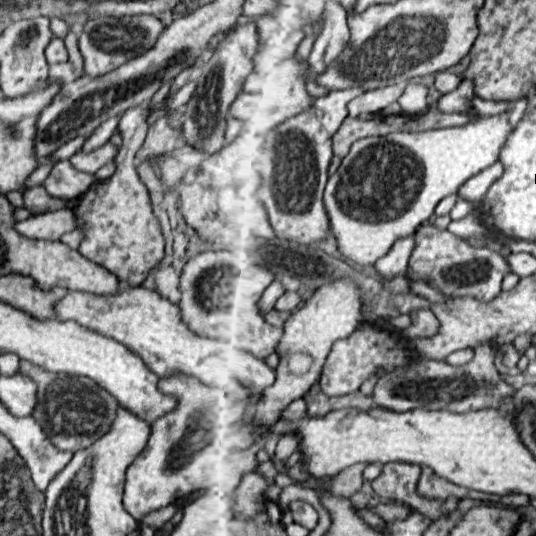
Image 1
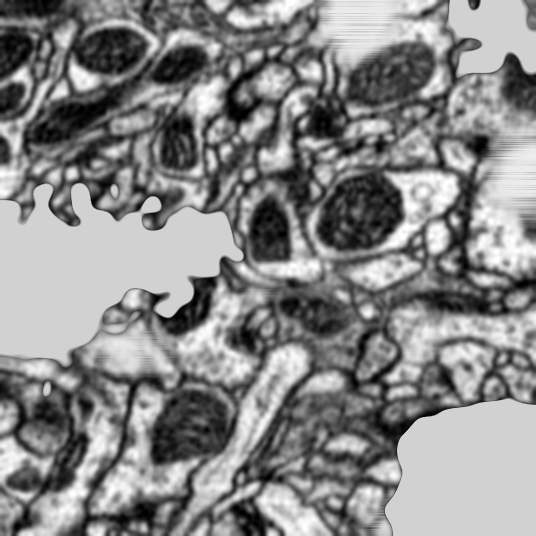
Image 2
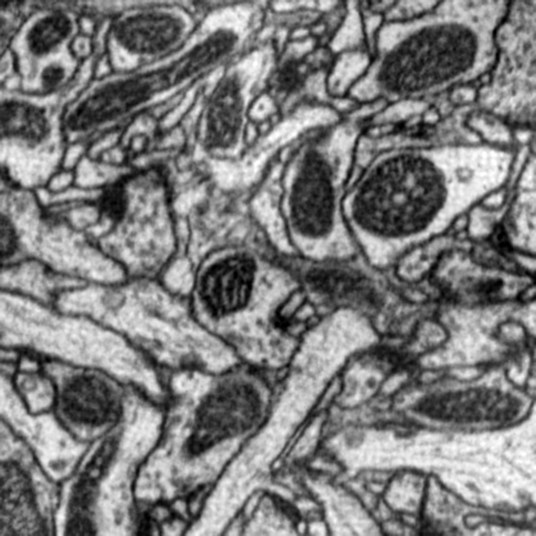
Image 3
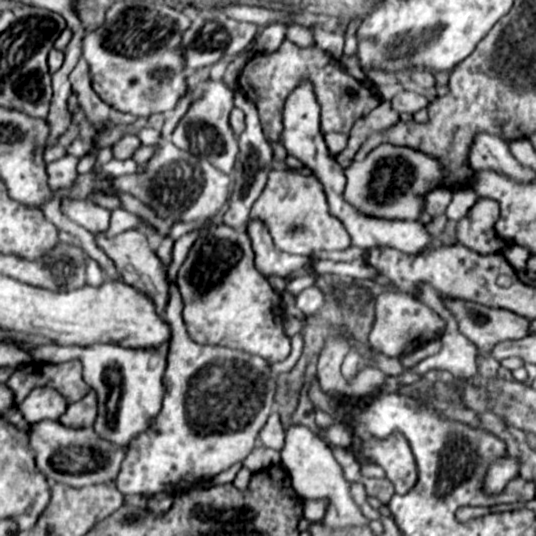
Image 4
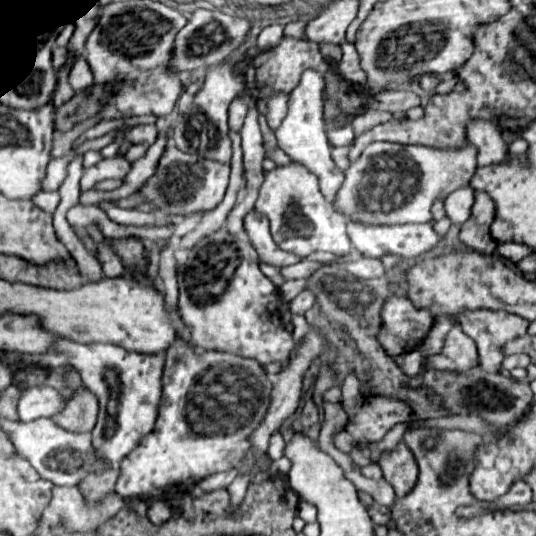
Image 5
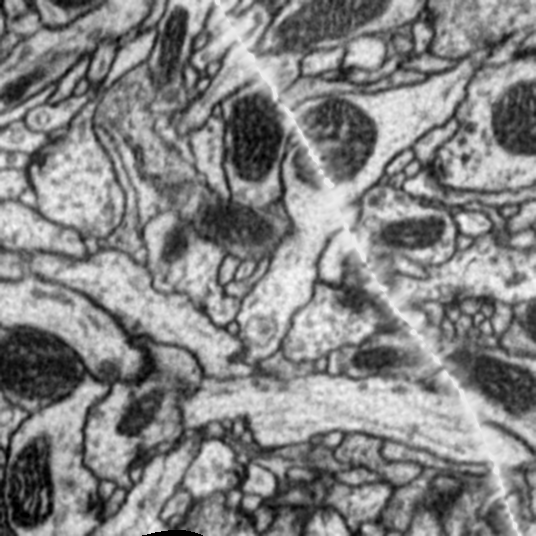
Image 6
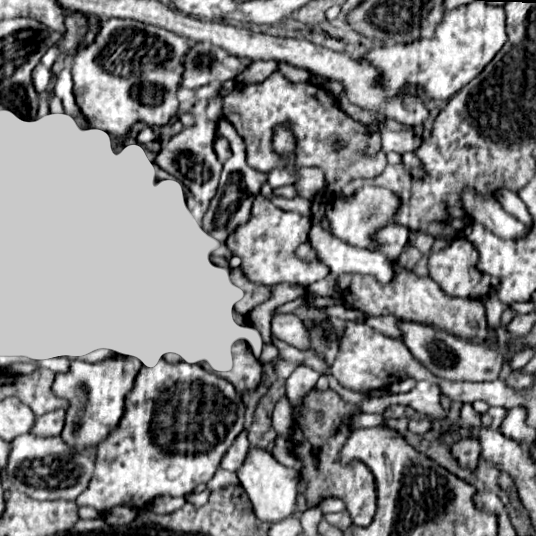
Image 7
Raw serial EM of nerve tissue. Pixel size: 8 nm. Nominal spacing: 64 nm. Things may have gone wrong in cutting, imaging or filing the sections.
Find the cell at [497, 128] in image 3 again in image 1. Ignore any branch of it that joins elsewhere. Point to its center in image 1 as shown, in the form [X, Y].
[459, 101]

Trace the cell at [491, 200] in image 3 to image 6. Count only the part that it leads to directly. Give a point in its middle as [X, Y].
[426, 151]

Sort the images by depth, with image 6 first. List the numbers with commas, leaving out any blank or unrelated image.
6, 1, 3, 2, 5, 4, 7

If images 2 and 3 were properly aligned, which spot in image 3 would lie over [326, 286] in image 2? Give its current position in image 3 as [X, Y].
[368, 267]

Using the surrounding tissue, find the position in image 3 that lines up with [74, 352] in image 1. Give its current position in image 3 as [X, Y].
[89, 346]

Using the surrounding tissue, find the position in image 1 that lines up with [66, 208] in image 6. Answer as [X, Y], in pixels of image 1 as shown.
[105, 251]

